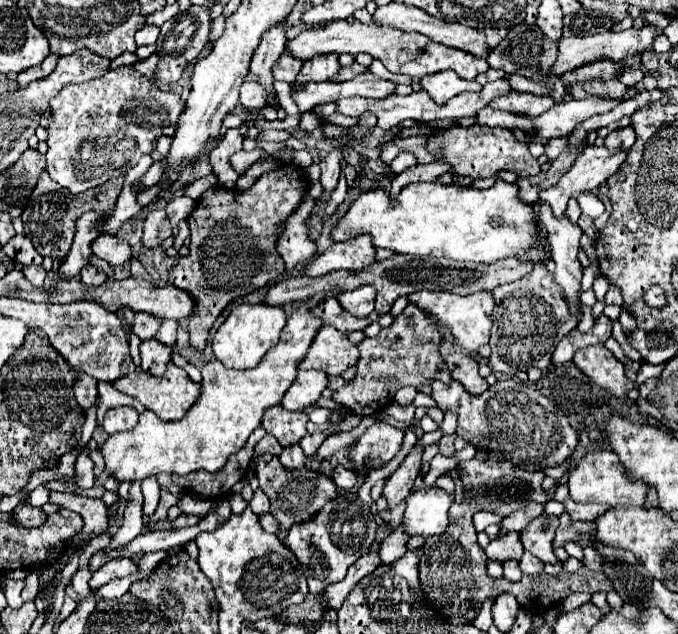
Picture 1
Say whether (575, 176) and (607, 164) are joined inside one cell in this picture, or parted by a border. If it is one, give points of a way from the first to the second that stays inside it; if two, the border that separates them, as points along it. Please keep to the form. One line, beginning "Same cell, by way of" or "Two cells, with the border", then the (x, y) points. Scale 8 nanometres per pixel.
Same cell, by way of (592, 173)

